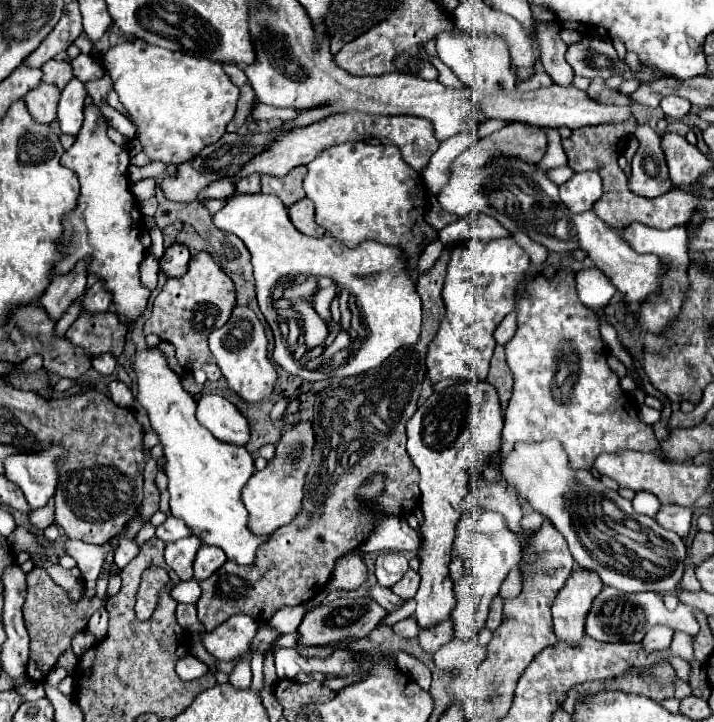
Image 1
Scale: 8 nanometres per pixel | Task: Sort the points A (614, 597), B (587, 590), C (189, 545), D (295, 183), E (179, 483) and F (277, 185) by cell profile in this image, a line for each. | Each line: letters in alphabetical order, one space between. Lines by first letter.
A
B
C
D F
E

